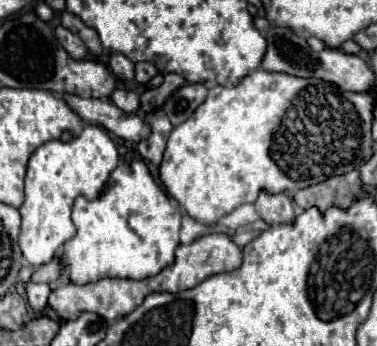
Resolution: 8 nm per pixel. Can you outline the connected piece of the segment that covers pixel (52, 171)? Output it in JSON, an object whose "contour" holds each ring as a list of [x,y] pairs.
{"contour":[[[86,125],[80,137],[72,141],[48,141],[32,153],[26,171],[26,199],[20,207],[22,229],[18,237],[24,259],[30,265],[50,263],[58,249],[76,235],[76,231],[70,231],[70,211],[74,199],[78,195],[96,199],[106,187],[116,165],[116,145],[112,143],[110,135],[96,125]]]}

